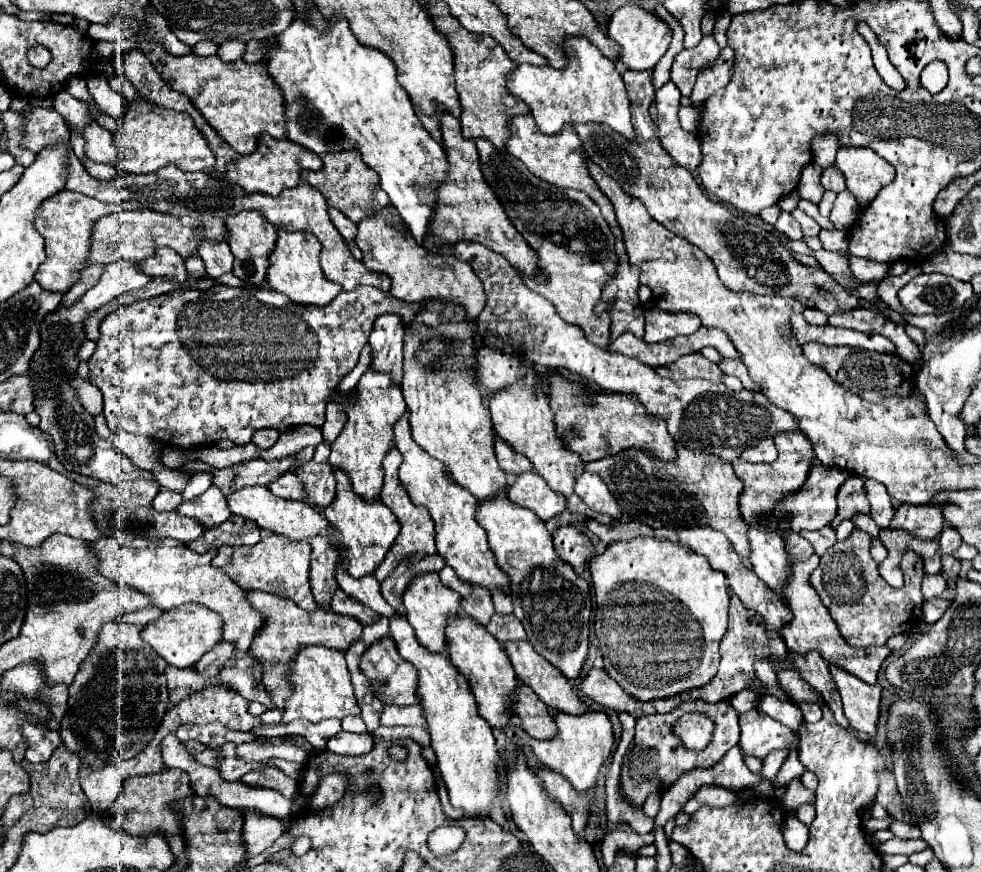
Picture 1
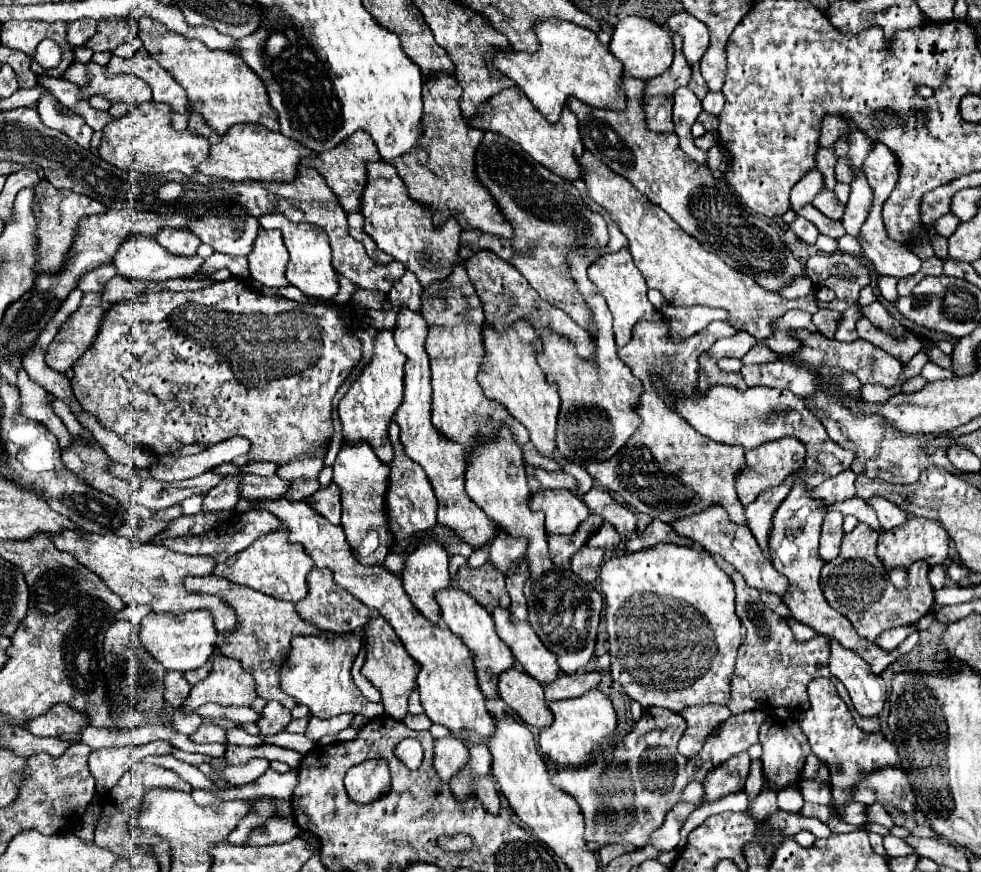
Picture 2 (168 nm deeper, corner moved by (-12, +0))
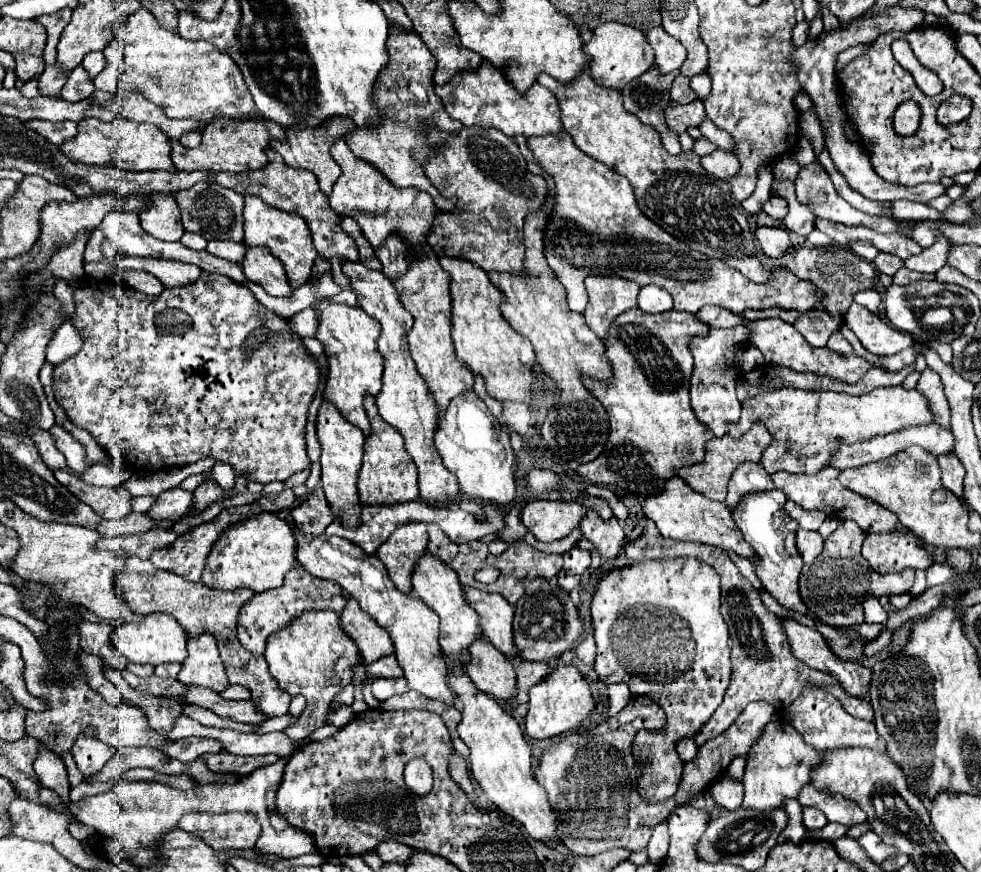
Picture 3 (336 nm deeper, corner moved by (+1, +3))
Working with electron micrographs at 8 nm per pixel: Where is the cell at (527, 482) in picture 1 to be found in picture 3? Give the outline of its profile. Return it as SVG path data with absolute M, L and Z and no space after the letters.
M530 500L522 510L522 524L542 542L566 538L584 518L586 508L578 502L564 500Z

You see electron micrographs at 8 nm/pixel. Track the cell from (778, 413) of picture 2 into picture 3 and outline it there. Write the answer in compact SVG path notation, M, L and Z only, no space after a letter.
M904 386L876 388L862 396L838 394L832 390L808 392L798 388L778 388L746 398L742 402L740 422L728 424L726 434L738 438L754 422L762 422L774 438L762 454L762 466L768 474L776 474L780 470L792 474L816 474L832 462L840 442L854 444L912 426L928 426L934 422L934 412L920 390L906 390Z

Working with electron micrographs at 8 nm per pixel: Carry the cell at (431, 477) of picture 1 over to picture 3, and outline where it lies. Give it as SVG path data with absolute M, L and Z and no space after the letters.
M344 262L344 274L352 280L354 292L358 292L358 300L364 312L374 316L382 324L382 334L378 338L378 350L384 356L384 376L382 376L382 390L376 396L378 412L380 416L394 428L404 438L404 448L412 456L416 468L418 468L418 486L420 486L420 496L424 498L426 504L430 506L452 506L456 496L460 496L460 488L456 484L456 476L448 472L434 448L432 436L436 434L436 420L440 416L440 410L436 408L434 400L428 394L426 382L418 374L414 360L408 352L406 344L406 334L412 328L412 314L400 304L396 296L394 284L378 270L368 270L360 262Z

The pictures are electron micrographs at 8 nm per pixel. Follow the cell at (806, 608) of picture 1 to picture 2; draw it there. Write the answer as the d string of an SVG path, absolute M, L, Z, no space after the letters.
M793 483L791 493L785 497L785 501L781 503L781 507L773 513L771 519L771 531L769 531L769 555L771 561L775 565L775 569L787 577L789 581L789 589L785 593L785 605L789 607L789 611L793 613L793 617L809 627L813 627L817 633L827 635L831 639L837 639L843 647L855 651L859 657L863 657L871 671L875 675L879 675L883 669L887 669L893 661L897 661L901 655L909 653L917 641L919 641L919 631L913 631L897 649L893 651L885 651L881 647L877 647L875 643L863 639L861 635L857 635L857 631L853 629L853 625L839 615L837 611L833 611L829 607L829 603L825 603L823 591L819 587L819 573L823 567L823 559L817 555L817 543L819 543L819 531L821 531L821 523L825 517L825 507L827 503L813 503L813 499L809 499L809 495L805 495L805 485L803 483Z

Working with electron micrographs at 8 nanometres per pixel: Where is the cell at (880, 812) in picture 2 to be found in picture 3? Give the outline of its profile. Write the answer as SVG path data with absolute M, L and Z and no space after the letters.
M806 784L800 790L798 802L804 804L804 806L820 808L830 822L840 822L840 824L846 824L846 826L854 826L854 824L866 820L864 810L856 802L852 802L848 798L842 798L842 796L830 796L828 792L818 792L810 784Z

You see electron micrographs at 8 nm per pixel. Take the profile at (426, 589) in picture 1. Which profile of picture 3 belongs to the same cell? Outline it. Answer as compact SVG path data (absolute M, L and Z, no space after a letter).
M406 524L398 528L376 552L384 562L390 580L404 594L412 592L412 572L422 554L428 552L428 530L424 524Z

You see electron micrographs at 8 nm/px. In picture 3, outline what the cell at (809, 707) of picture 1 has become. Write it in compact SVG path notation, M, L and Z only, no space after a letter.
M646 520L642 534L636 540L632 540L624 546L624 554L632 562L640 562L642 558L696 556L696 558L704 560L706 564L710 564L722 578L722 616L724 616L724 620L730 628L732 678L730 678L730 686L724 694L724 702L712 714L708 724L704 724L704 728L700 728L700 732L696 732L694 740L696 740L698 746L702 746L706 740L710 740L710 738L722 734L724 730L728 730L730 724L738 718L738 714L746 708L746 704L756 702L756 700L764 700L764 702L772 704L774 708L784 710L792 704L792 700L796 700L800 690L808 684L816 684L816 686L824 688L826 692L834 694L848 714L852 714L856 718L864 718L864 720L874 718L872 706L870 706L868 700L848 696L846 692L842 692L842 686L836 684L836 680L832 676L828 676L824 672L818 672L818 670L812 670L804 662L796 660L796 656L792 656L792 646L788 644L788 636L784 636L784 624L780 624L780 618L776 614L768 612L768 608L762 604L758 592L738 572L738 568L730 560L728 552L724 552L720 548L714 548L714 546L698 544L698 542L664 538L664 536L660 536L660 532L652 524L652 520Z

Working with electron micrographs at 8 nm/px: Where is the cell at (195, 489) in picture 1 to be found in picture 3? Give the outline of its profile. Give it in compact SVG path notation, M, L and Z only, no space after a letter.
M136 496L132 500L132 510L134 512L144 512L144 508L152 508L156 504L154 496Z

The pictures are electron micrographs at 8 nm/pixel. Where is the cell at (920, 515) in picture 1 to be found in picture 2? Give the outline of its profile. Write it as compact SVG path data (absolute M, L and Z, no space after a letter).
M909 517L903 525L893 527L893 529L889 529L889 531L879 535L877 557L881 559L881 563L885 567L909 569L909 565L919 561L919 559L927 561L931 567L933 565L943 565L947 561L947 557L949 557L949 537L945 535L945 529L939 523L933 523L933 521L927 521L927 519Z

